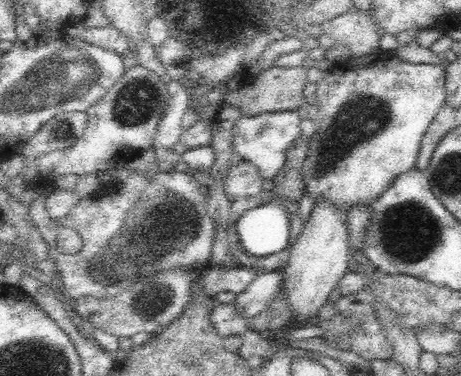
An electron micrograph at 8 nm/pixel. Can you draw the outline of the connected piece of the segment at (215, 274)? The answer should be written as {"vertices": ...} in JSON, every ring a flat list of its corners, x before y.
{"vertices":[[212,266,202,278,203,290,209,294,218,294,218,292,227,290,239,295,243,290,246,290,256,278,254,270,246,268,226,269]]}

